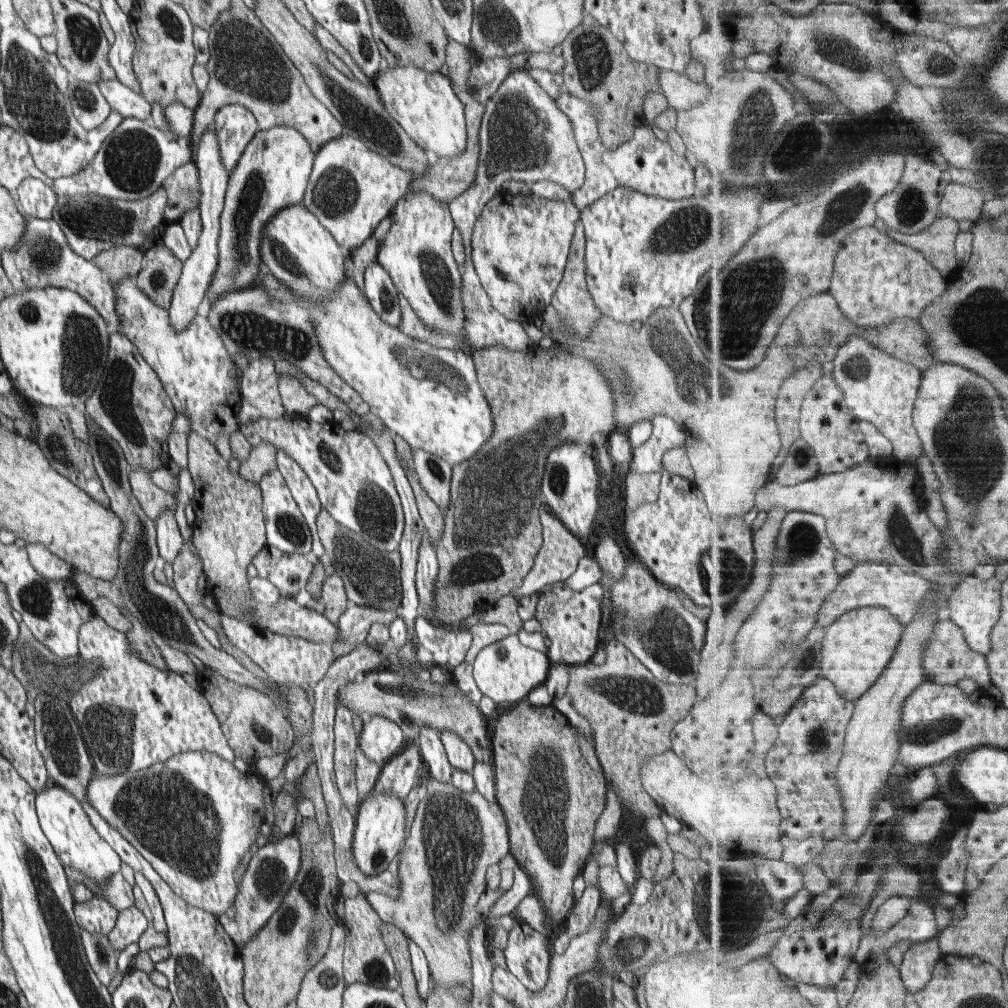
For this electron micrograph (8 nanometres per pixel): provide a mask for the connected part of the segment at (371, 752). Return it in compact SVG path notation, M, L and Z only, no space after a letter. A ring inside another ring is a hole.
M373 716L363 724L361 733L361 751L381 766L399 754L406 744L401 728L385 716Z

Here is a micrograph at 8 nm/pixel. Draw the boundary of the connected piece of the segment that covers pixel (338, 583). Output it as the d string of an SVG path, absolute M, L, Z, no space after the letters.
M337 574L326 576L321 590L319 608L330 622L336 623L348 606L342 578Z

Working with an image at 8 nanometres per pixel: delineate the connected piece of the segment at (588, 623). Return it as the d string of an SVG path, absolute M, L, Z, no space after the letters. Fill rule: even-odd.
M564 580L554 582L552 593L539 594L538 605L533 622L539 622L539 629L546 638L550 638L548 647L549 660L552 663L580 665L591 661L600 646L600 626L602 624L602 602L605 590L599 583L590 585L581 590L571 588Z

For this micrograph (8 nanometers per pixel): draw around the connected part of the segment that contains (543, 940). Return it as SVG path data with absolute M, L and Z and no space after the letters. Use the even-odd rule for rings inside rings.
M517 908L510 914L514 918L514 927L507 934L507 947L503 949L508 971L528 990L541 991L548 983L550 967L549 942L546 937L528 926L517 916Z

